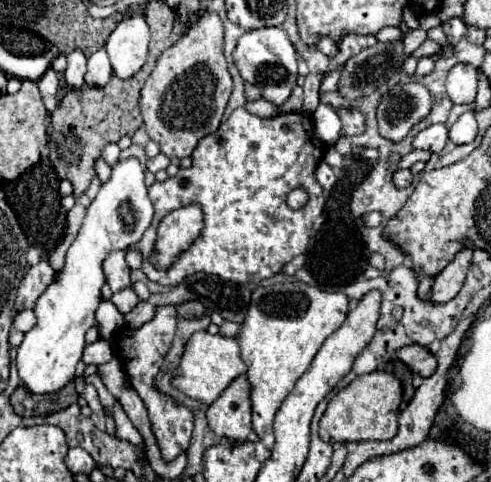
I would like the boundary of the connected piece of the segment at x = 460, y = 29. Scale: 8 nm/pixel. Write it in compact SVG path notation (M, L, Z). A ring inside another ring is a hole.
M450 18L450 20L446 20L446 22L442 24L442 28L444 28L450 44L456 44L456 42L460 42L462 38L466 38L466 30L468 30L466 24L462 22L462 18Z

